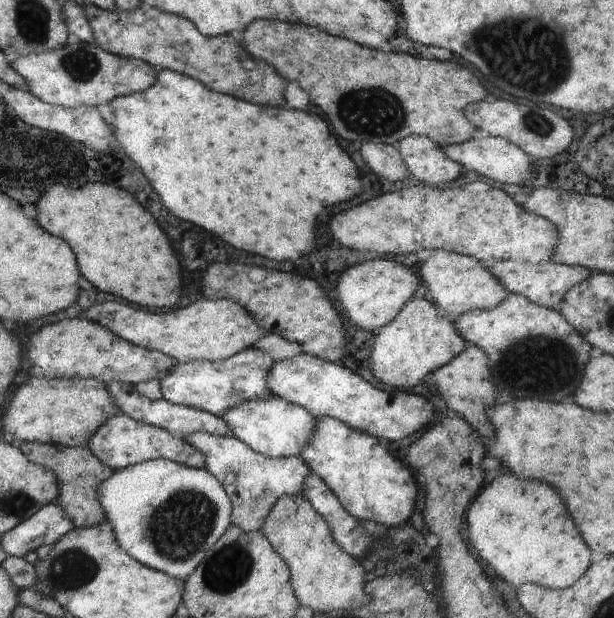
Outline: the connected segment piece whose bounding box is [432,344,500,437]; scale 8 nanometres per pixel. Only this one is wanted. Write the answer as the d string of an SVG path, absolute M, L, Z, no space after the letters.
M469 344L452 362L435 370L432 378L447 406L458 412L476 435L492 436L492 424L486 418L486 410L496 404L496 396L500 392L496 392L496 386L492 384L490 360L484 350Z

